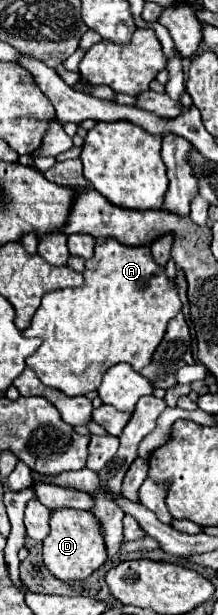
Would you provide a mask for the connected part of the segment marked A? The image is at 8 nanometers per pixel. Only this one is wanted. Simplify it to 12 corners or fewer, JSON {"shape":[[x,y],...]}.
{"shape":[[149,245],[47,293],[27,365],[67,395],[149,365],[183,307]]}

